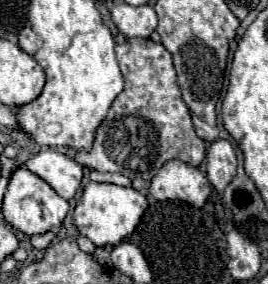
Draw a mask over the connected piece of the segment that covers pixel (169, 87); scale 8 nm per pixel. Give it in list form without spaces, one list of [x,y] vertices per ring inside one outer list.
[[[129,39],[117,45],[115,51],[127,87],[111,105],[103,125],[99,125],[93,149],[89,153],[77,151],[75,161],[89,169],[121,173],[129,179],[141,177],[143,181],[151,181],[163,163],[171,159],[199,167],[207,145],[197,137],[191,111],[181,99],[171,53],[151,39]]]

